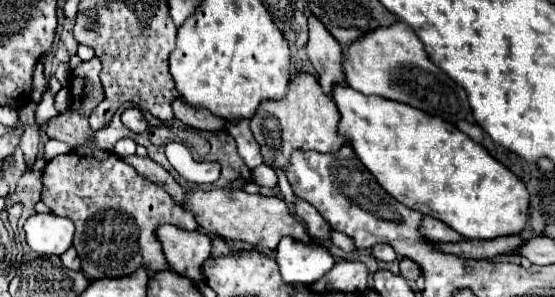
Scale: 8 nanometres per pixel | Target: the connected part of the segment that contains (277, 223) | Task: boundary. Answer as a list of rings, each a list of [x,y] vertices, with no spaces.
[[[215,188],[215,190],[189,190],[187,200],[183,200],[183,208],[195,214],[199,226],[207,234],[219,234],[219,238],[227,238],[233,242],[247,242],[251,248],[261,252],[273,252],[283,236],[291,236],[301,242],[309,242],[305,228],[297,222],[285,202],[275,196],[261,196],[261,194],[247,194],[245,190],[233,188]]]

